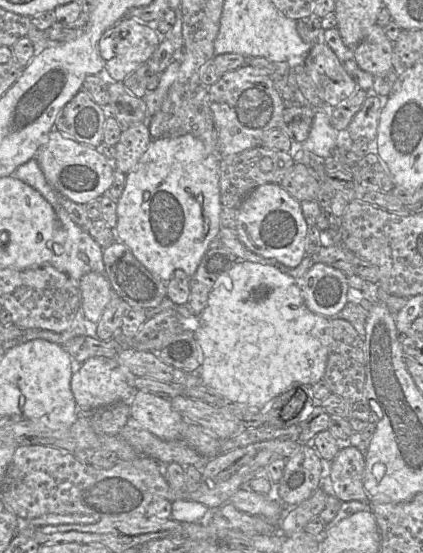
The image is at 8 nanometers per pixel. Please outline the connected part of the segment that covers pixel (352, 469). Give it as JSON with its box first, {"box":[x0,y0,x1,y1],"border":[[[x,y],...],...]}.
{"box":[326,445,368,502],"border":[[[352,445],[345,446],[326,467],[335,497],[341,502],[368,502],[364,489],[364,452]]]}

